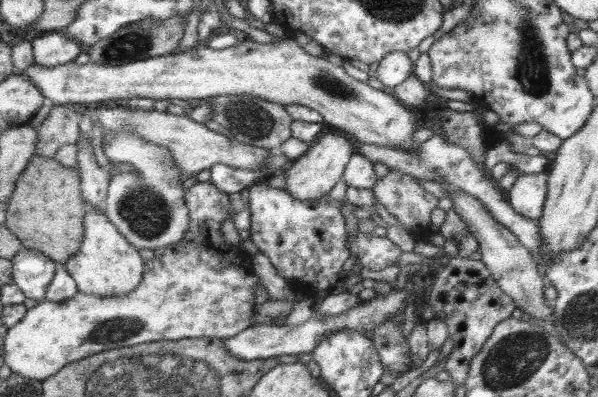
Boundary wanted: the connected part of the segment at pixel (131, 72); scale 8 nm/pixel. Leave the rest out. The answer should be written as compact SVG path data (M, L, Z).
M243 37L234 46L222 50L214 50L206 43L202 43L184 52L139 58L120 66L90 62L78 65L75 61L50 68L33 64L21 74L26 75L46 98L52 100L54 105L70 103L84 108L92 106L95 102L118 100L119 98L120 100L123 98L202 100L215 96L250 95L283 105L299 104L311 108L323 116L324 123L333 126L338 131L341 130L356 143L392 147L400 151L412 151L417 146L412 140L412 135L417 130L417 114L406 109L405 105L391 91L372 88L367 83L348 75L343 67L335 66L335 62L331 63L325 57L309 55L294 38L280 39L274 43L258 43L249 37Z

